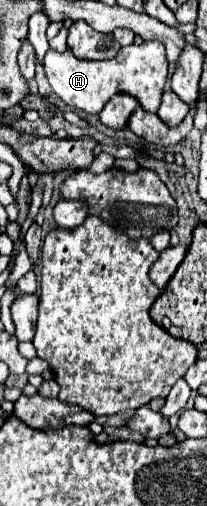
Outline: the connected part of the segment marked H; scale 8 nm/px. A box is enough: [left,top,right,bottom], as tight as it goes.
[43,41,167,115]

